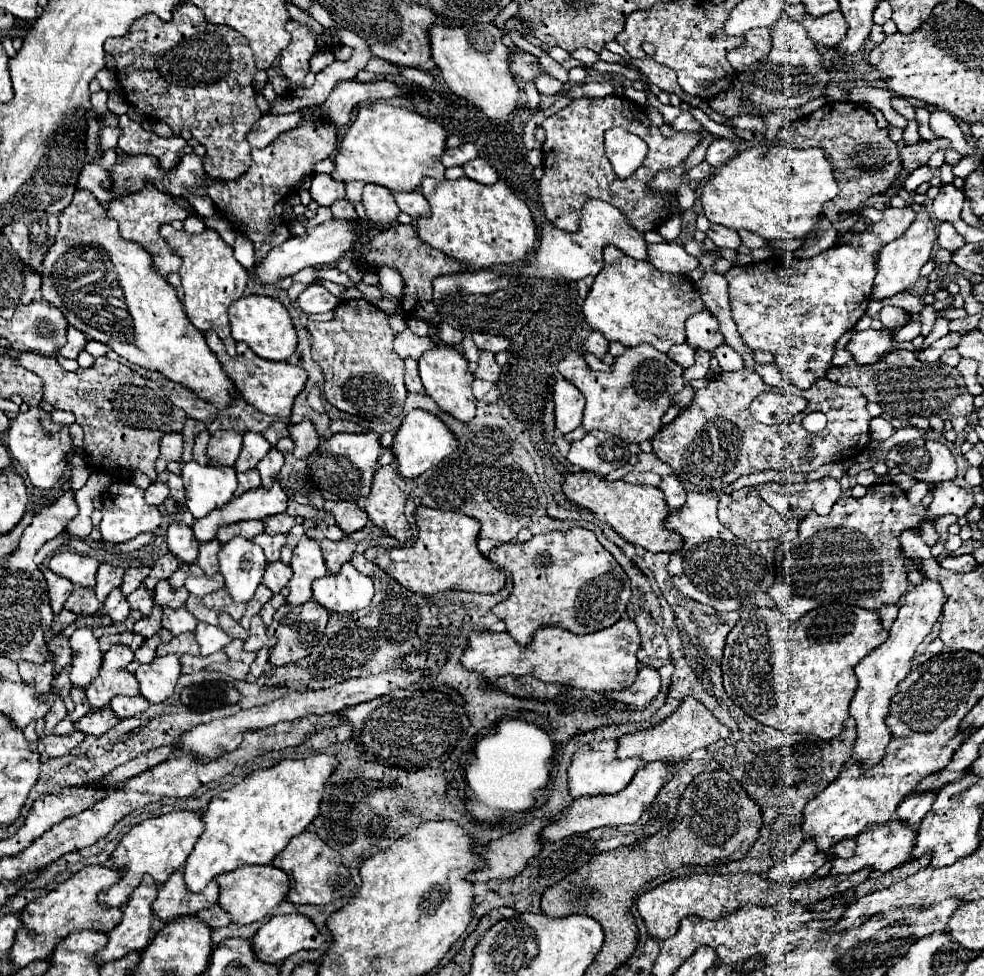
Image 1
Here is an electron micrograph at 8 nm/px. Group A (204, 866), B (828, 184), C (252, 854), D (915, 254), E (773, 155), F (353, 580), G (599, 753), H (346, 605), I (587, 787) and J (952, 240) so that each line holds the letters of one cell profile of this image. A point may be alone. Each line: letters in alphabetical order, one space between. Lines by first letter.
A C
B E
D
F H
G I
J

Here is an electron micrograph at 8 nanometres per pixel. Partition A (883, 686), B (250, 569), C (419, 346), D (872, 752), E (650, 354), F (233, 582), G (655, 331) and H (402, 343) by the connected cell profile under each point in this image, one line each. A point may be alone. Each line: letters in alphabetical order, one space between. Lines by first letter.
A D
B F
C H
E
G

